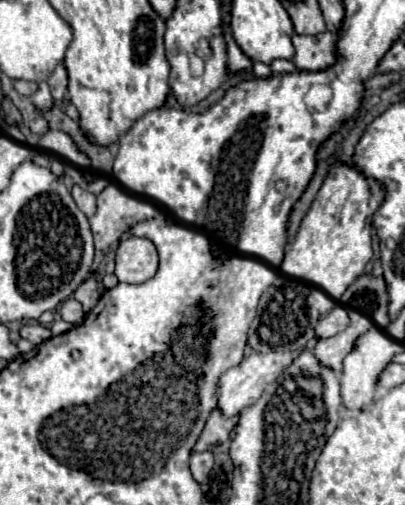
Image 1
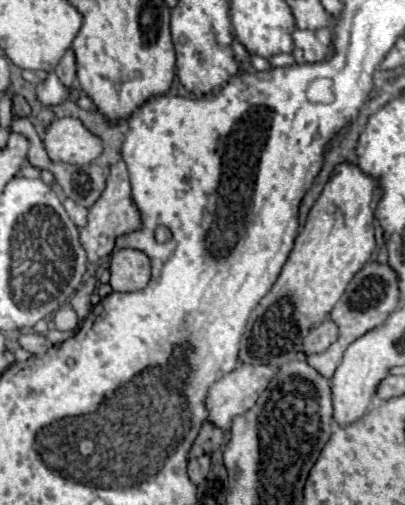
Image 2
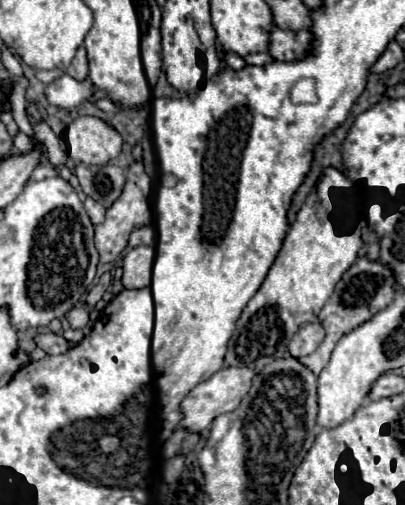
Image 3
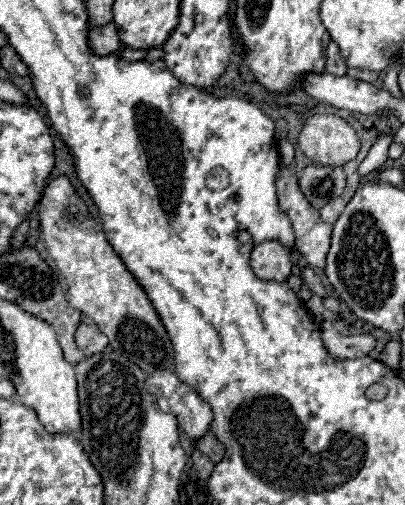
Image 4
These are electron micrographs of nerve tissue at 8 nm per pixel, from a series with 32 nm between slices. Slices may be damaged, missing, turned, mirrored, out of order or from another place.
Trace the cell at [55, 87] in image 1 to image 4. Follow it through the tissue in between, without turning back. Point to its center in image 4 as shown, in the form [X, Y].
[334, 65]

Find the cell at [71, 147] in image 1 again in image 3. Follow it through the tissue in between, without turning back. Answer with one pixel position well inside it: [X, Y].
[90, 140]

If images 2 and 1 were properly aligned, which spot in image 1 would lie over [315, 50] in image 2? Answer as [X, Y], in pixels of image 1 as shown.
[312, 55]

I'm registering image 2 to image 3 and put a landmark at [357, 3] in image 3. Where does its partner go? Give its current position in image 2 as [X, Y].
[365, 3]

